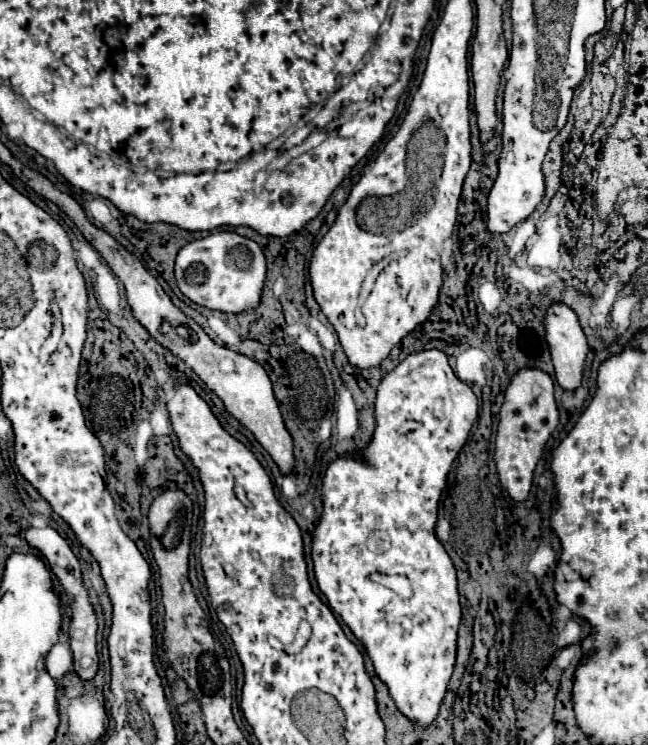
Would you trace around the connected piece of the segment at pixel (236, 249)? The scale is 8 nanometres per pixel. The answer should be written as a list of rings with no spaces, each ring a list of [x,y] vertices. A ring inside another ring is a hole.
[[[215,231],[187,243],[175,261],[175,277],[181,293],[193,303],[223,313],[245,313],[259,307],[267,263],[261,247],[235,231]]]

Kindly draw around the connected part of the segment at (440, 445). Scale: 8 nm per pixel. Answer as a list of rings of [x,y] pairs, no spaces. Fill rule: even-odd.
[[[437,349],[422,350],[409,354],[405,361],[401,361],[381,379],[377,387],[375,419],[377,429],[369,447],[363,451],[365,461],[359,461],[359,453],[355,453],[349,457],[339,457],[327,467],[323,479],[323,515],[313,531],[313,571],[317,585],[325,593],[333,611],[341,615],[355,637],[367,647],[375,671],[381,681],[387,683],[399,711],[419,725],[429,725],[439,711],[453,673],[457,627],[461,621],[455,567],[435,537],[437,505],[447,481],[447,473],[457,453],[465,445],[473,421],[477,419],[477,397],[469,385],[457,379],[445,353]],[[437,399],[445,399],[443,417],[437,415]],[[409,421],[415,421],[417,425],[409,427]],[[375,573],[407,577],[413,589],[411,599],[401,597],[393,589],[373,581],[371,575]]]

